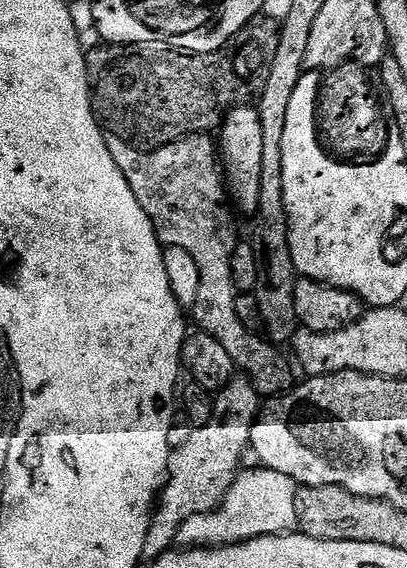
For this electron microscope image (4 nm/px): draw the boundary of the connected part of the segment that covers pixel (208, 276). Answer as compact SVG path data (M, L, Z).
M196 134L183 136L177 142L169 142L160 148L140 150L132 144L127 144L125 138L108 135L107 145L109 146L109 154L113 154L113 162L117 162L121 174L125 174L133 194L137 194L145 214L150 218L151 225L155 227L160 244L185 246L185 250L189 250L189 254L193 254L193 262L197 262L197 270L201 270L199 302L193 312L196 322L199 323L198 327L213 338L217 338L217 342L221 342L221 346L225 346L229 358L233 358L236 369L241 370L242 375L250 380L252 386L259 391L260 397L274 398L285 392L290 392L296 383L296 369L293 367L292 361L290 359L287 361L279 353L282 351L270 339L264 338L262 335L259 337L259 334L248 330L245 322L241 322L241 318L237 318L237 298L241 293L235 283L231 259L235 248L241 243L241 236L239 236L238 226L235 225L237 212L229 199L229 185L221 167L221 156L217 151L216 141L210 135Z

